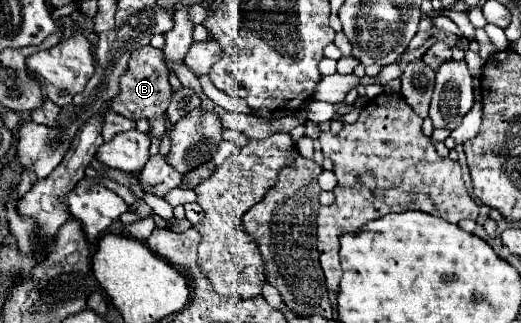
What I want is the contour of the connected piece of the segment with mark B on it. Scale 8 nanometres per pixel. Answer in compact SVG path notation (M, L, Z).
M146 45L132 53L128 73L122 75L122 91L120 91L118 99L114 99L114 103L110 103L110 109L132 121L148 119L150 129L146 131L146 135L150 139L154 139L154 137L162 139L164 131L166 131L164 113L166 113L166 103L170 103L170 95L172 95L172 87L168 83L168 67L164 63L164 55L160 49Z

